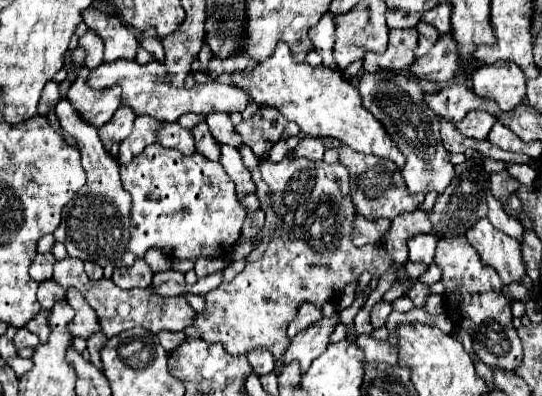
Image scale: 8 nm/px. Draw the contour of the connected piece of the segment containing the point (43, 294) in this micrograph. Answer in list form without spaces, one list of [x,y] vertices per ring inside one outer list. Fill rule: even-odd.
[[[52,279],[40,283],[40,287],[38,287],[38,301],[40,301],[40,305],[42,305],[44,309],[52,309],[54,303],[56,303],[56,299],[64,299],[64,297],[66,297],[64,287],[60,287],[60,285],[58,285],[56,281],[52,281]]]

